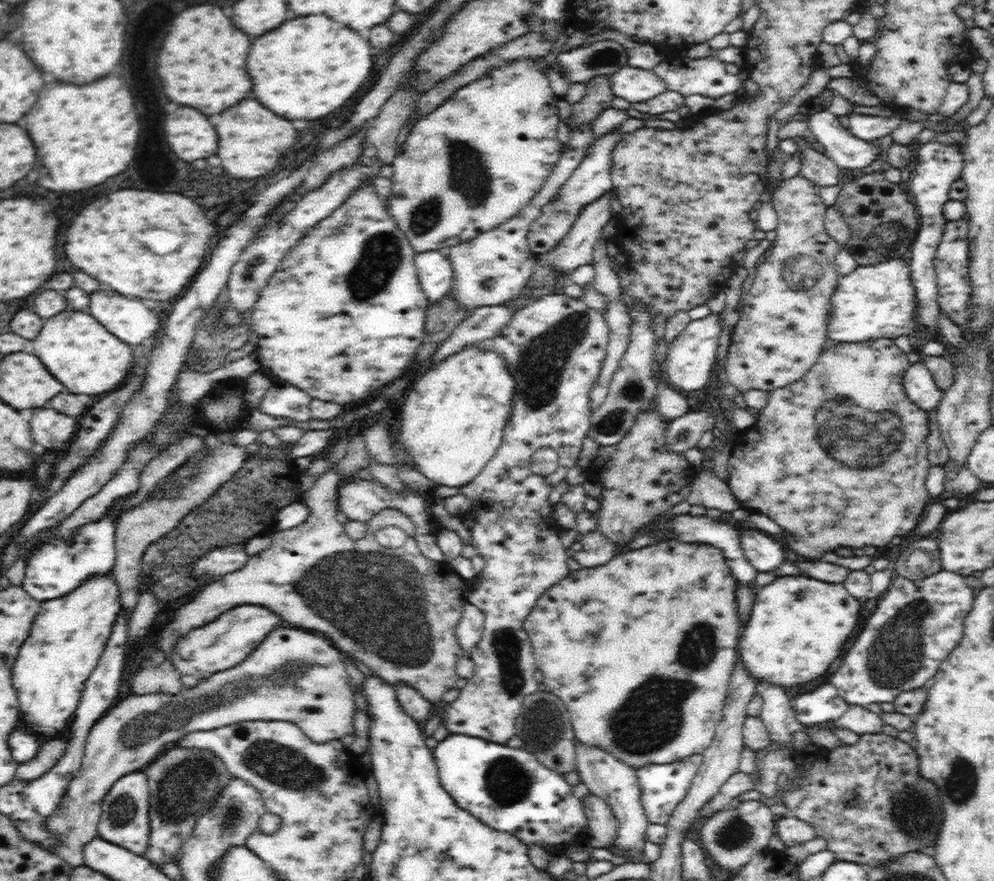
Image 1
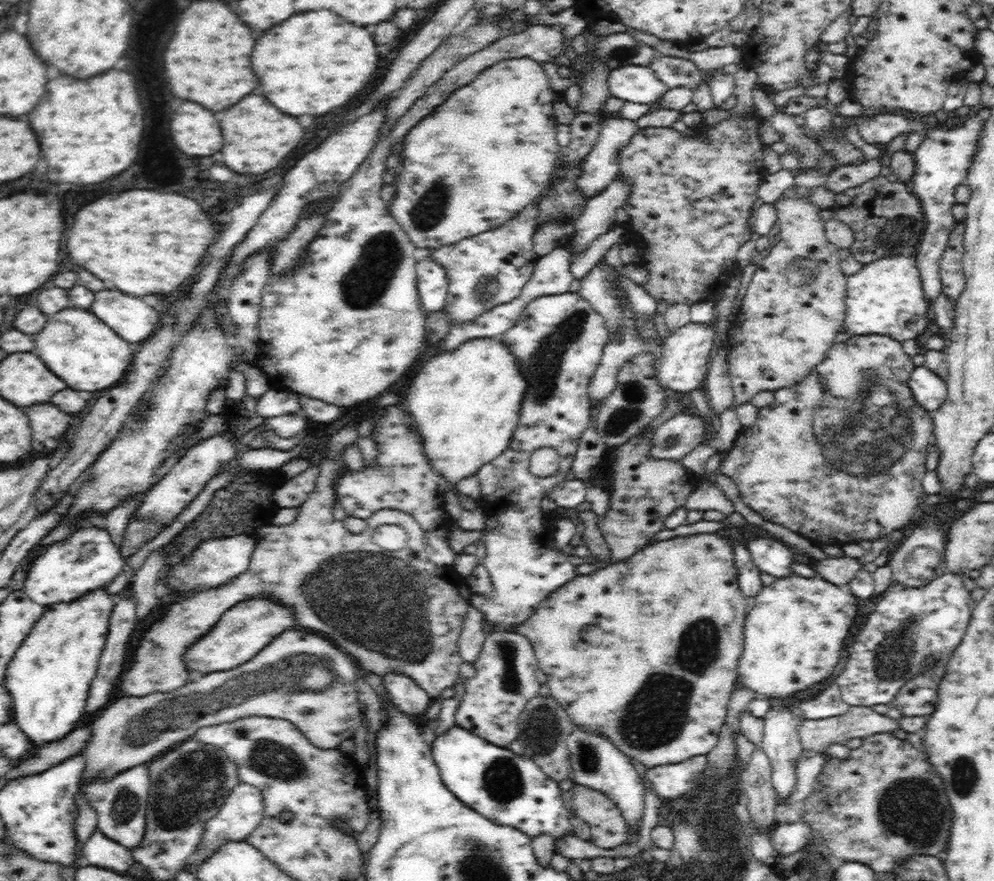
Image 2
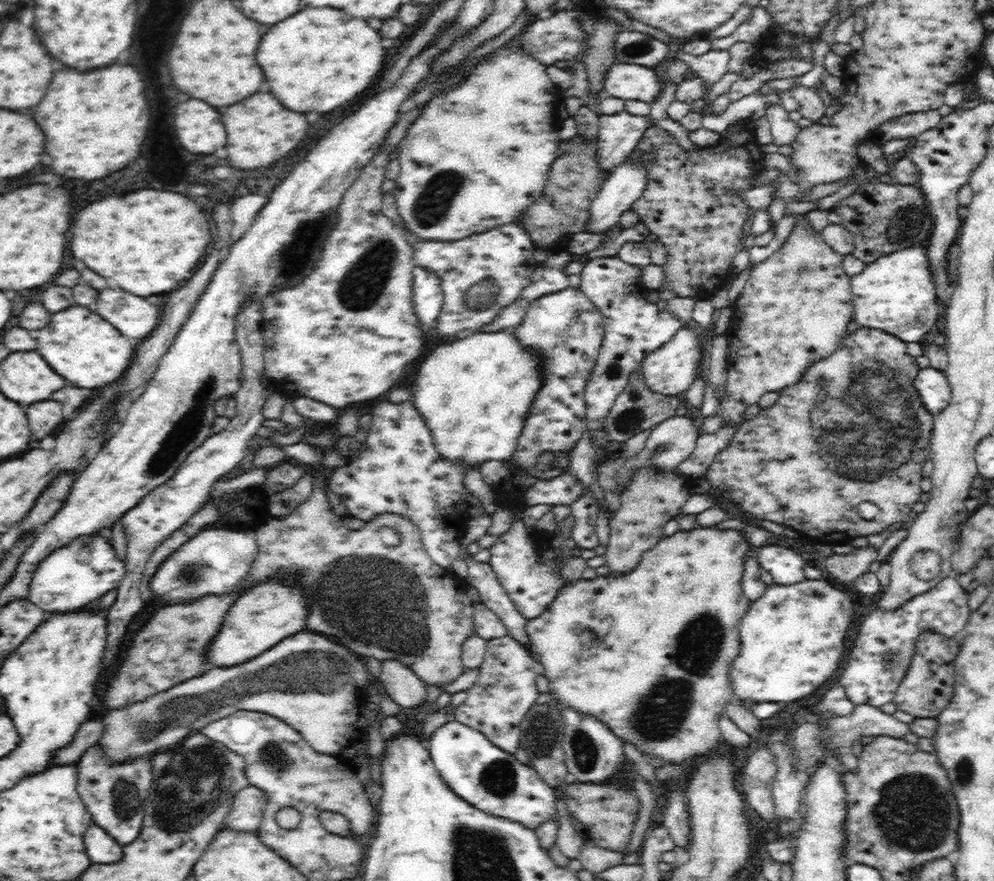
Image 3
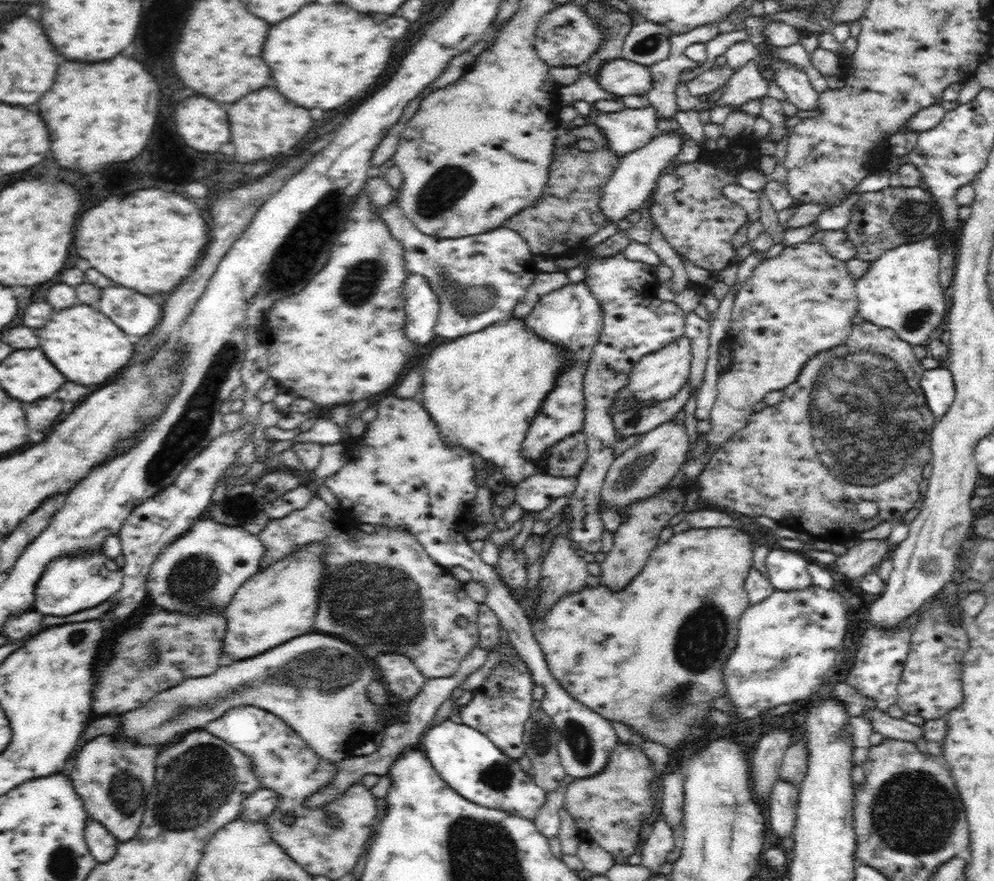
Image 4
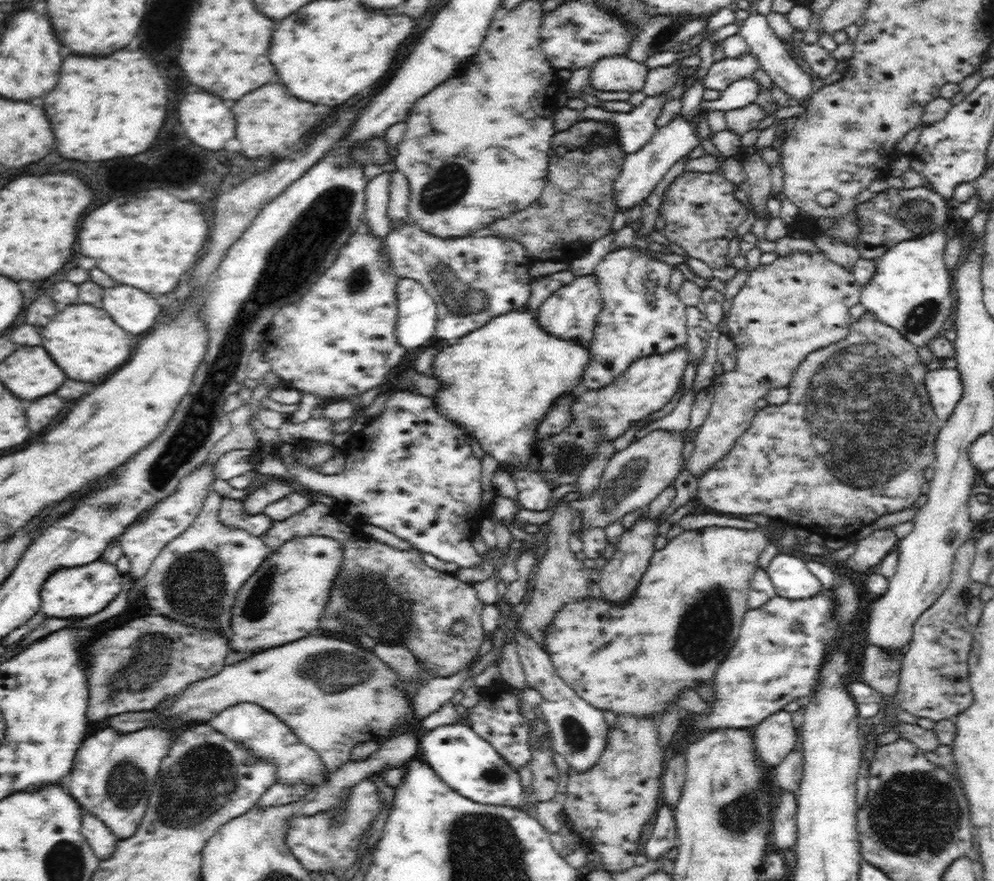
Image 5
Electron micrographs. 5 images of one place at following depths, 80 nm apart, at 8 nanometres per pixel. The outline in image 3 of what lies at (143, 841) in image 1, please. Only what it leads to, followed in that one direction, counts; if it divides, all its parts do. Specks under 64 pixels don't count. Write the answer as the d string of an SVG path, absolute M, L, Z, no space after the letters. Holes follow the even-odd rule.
M96 744L80 758L77 792L94 824L103 828L120 845L138 838L143 826L144 803L153 787L152 757L147 755L134 761L114 765L106 759L104 750Z

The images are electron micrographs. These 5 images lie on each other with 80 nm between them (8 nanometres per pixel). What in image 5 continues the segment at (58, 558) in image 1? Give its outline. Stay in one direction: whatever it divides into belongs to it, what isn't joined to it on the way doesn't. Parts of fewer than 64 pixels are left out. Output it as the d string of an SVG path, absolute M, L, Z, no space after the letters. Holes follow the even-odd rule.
M96 559L79 567L56 569L42 585L41 611L54 618L92 618L109 608L123 587L124 574L116 565Z

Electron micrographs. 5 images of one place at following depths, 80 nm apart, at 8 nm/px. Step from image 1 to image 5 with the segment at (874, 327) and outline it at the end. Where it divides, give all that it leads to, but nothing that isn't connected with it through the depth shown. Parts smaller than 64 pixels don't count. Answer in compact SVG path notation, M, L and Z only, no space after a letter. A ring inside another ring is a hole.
M941 227L932 234L924 235L924 238L896 243L877 260L878 266L876 266L872 280L866 286L861 286L859 303L866 309L866 312L876 315L876 319L880 323L898 330L900 334L904 335L904 338L918 347L927 346L936 337L955 308L954 297L952 298L955 276L944 265L947 240L945 227Z

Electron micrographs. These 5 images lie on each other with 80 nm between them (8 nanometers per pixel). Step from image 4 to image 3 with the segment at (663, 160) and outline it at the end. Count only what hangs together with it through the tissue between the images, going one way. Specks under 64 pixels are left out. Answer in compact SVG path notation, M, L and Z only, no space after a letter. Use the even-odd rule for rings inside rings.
M627 158L620 166L616 166L610 173L608 178L599 188L598 194L592 200L589 208L589 221L585 226L585 230L590 234L600 234L600 232L608 233L612 226L619 224L619 218L623 212L630 210L630 207L635 204L636 199L646 188L647 172L645 172L645 164L641 164L635 158Z

